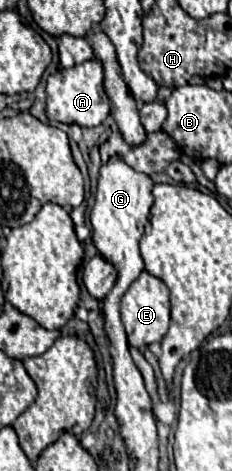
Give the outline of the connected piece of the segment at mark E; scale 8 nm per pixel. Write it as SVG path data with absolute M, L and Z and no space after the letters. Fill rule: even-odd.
M142 271L140 279L136 279L136 283L132 283L132 287L126 291L124 299L122 299L122 323L126 327L126 335L128 335L128 343L136 349L144 349L150 343L160 343L162 337L168 331L168 323L170 323L170 301L168 301L168 287L148 275L146 271Z

